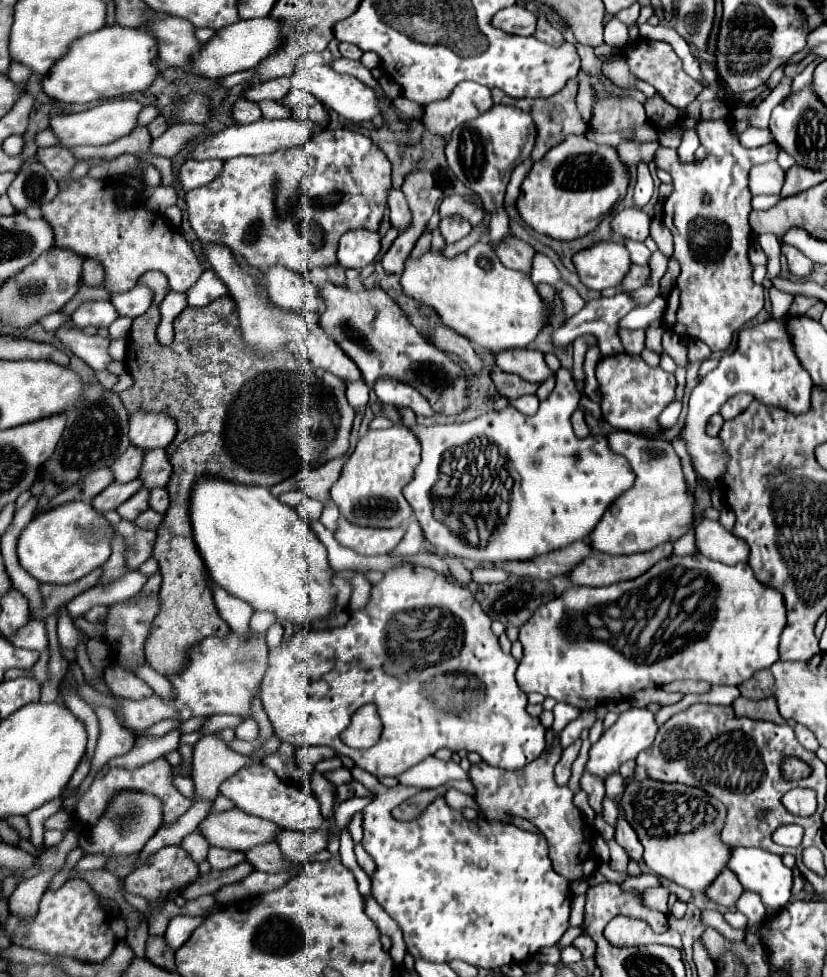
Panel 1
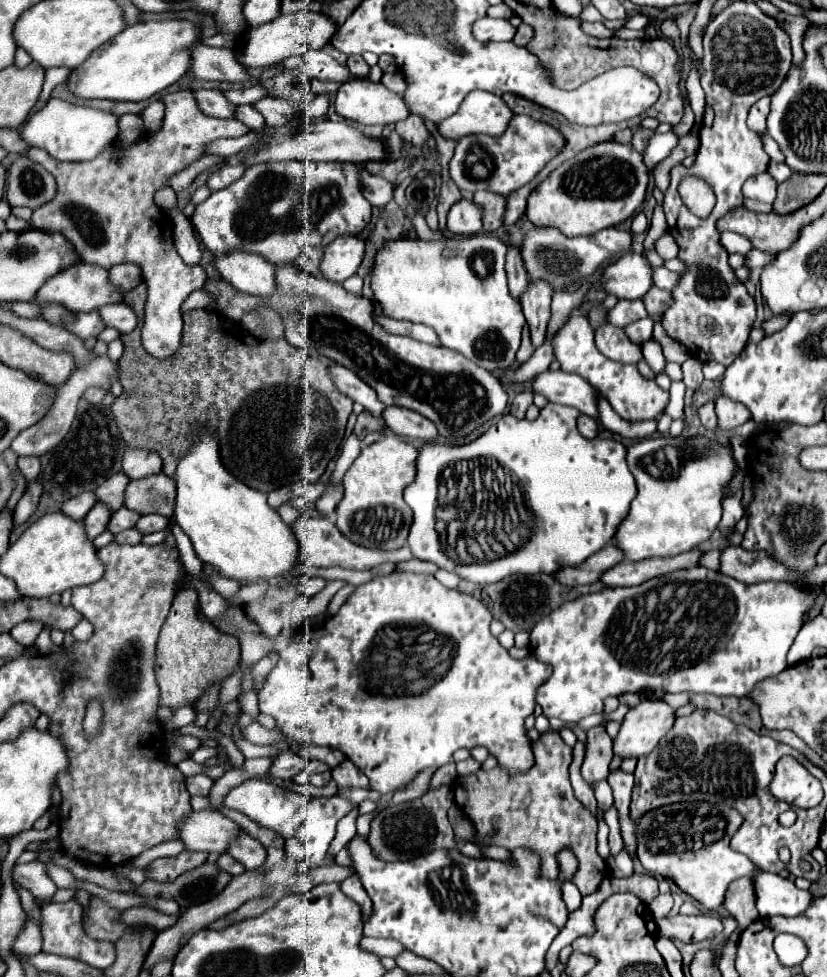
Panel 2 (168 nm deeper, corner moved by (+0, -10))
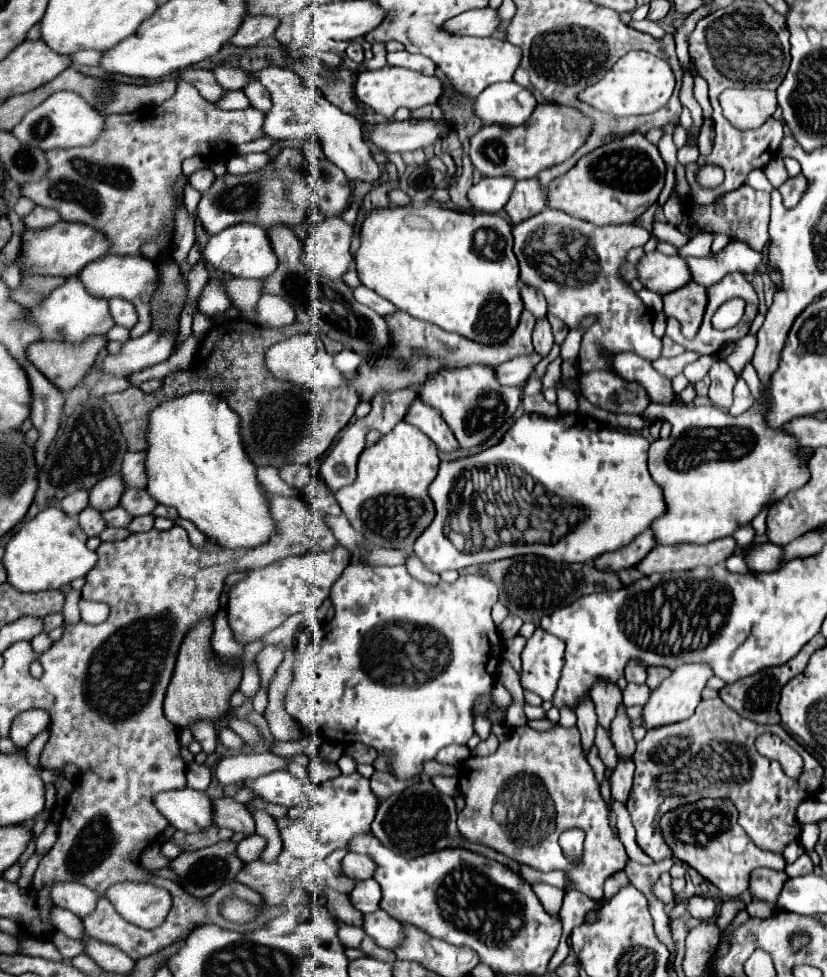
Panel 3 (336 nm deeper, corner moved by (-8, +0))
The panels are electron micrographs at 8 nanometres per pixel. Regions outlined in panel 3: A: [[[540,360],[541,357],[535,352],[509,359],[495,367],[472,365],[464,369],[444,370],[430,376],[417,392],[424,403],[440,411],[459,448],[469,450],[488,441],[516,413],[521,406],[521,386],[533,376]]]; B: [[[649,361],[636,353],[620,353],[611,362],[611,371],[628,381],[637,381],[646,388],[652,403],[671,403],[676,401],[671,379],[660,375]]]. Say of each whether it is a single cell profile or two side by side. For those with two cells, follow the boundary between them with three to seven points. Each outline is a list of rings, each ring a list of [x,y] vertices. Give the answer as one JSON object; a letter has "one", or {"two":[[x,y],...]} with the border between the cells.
{"A":{"two":[[493,367],[495,378],[501,384],[515,385],[520,388]]},"B":"one"}

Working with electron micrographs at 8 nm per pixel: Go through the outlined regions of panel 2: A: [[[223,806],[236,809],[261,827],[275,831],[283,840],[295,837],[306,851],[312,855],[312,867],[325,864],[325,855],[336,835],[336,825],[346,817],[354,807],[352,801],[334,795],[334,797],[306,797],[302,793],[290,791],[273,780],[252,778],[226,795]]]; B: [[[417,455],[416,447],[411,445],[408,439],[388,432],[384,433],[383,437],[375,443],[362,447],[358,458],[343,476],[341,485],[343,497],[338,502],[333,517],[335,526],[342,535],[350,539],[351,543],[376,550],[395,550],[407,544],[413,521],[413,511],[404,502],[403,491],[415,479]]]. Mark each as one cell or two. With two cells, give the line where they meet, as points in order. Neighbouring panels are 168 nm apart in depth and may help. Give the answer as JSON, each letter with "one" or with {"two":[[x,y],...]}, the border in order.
{"A":"one","B":"one"}

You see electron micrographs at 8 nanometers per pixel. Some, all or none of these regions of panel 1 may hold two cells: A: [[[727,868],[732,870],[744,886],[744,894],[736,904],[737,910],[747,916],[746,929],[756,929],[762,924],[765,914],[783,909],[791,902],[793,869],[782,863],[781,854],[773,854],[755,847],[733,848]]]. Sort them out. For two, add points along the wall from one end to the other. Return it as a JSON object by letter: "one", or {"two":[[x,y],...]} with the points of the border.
{"A":{"two":[[745,890],[753,891],[759,897],[763,906],[769,911]]}}

